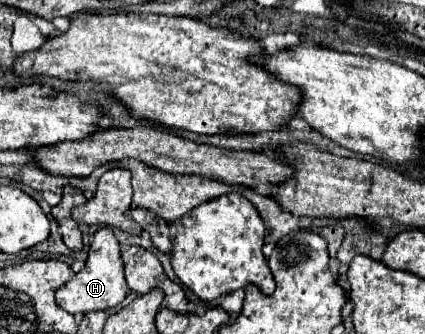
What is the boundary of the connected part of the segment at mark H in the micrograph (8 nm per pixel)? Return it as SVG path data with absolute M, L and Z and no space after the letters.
M100 228L94 234L90 254L86 260L86 268L78 272L70 282L56 290L56 304L70 314L86 314L90 310L110 310L122 304L126 294L130 292L124 278L124 262L120 254L120 244L110 228Z

